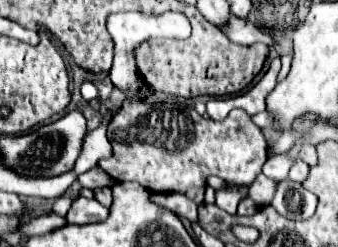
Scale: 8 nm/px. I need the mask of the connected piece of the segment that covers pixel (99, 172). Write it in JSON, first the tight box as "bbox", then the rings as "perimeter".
{"bbox":[77,167,115,189],"perimeter":[[[95,167],[95,169],[89,169],[87,173],[81,173],[77,181],[81,183],[81,187],[87,187],[87,189],[111,187],[111,185],[115,183],[115,181],[113,181],[113,179],[111,179],[107,173],[103,173],[103,169],[99,169],[99,167]]]}

